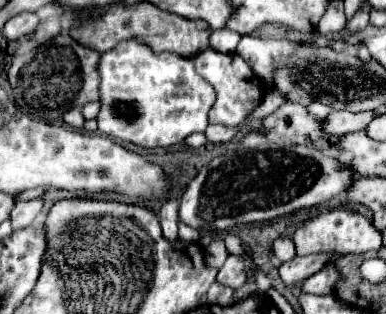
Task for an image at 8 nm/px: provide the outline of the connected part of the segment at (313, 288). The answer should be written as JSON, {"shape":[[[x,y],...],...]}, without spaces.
{"shape":[[[334,263],[326,265],[322,271],[314,273],[312,277],[308,277],[302,283],[302,291],[304,293],[312,293],[312,295],[330,295],[336,281],[338,281],[338,269],[334,267]]]}

